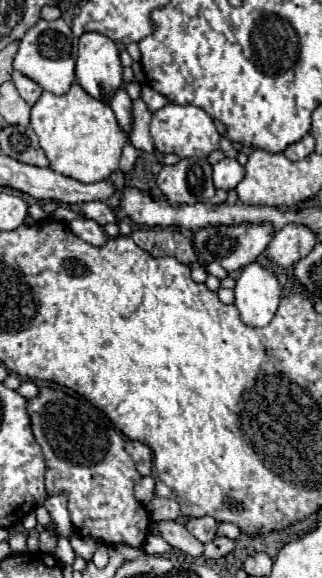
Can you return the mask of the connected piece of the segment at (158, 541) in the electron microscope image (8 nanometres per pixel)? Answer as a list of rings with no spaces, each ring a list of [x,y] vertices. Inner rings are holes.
[[[148,536],[146,542],[144,542],[144,550],[148,554],[166,554],[172,548],[170,548],[170,544],[164,538],[160,538],[160,536]]]

